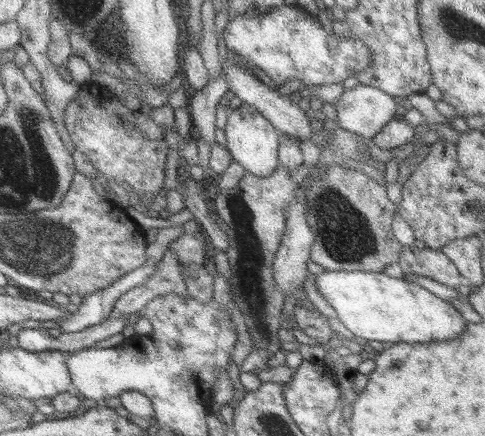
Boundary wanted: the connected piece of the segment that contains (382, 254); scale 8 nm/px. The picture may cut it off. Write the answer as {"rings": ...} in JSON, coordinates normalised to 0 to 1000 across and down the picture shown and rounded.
{"rings":[[[682,376],[674,381],[670,404],[641,413],[625,447],[633,461],[633,516],[649,539],[641,603],[674,622],[790,624],[798,610],[823,601],[831,567],[808,528],[808,511],[819,505],[819,477],[798,452],[796,424],[773,420],[744,392]]]}

